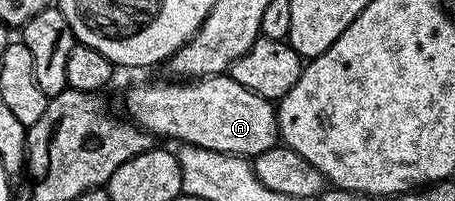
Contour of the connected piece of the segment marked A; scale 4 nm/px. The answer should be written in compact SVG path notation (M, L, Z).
M227 74L194 80L166 80L135 86L127 94L126 117L153 136L176 138L176 143L238 154L248 160L280 141L279 116L272 99L241 88Z

